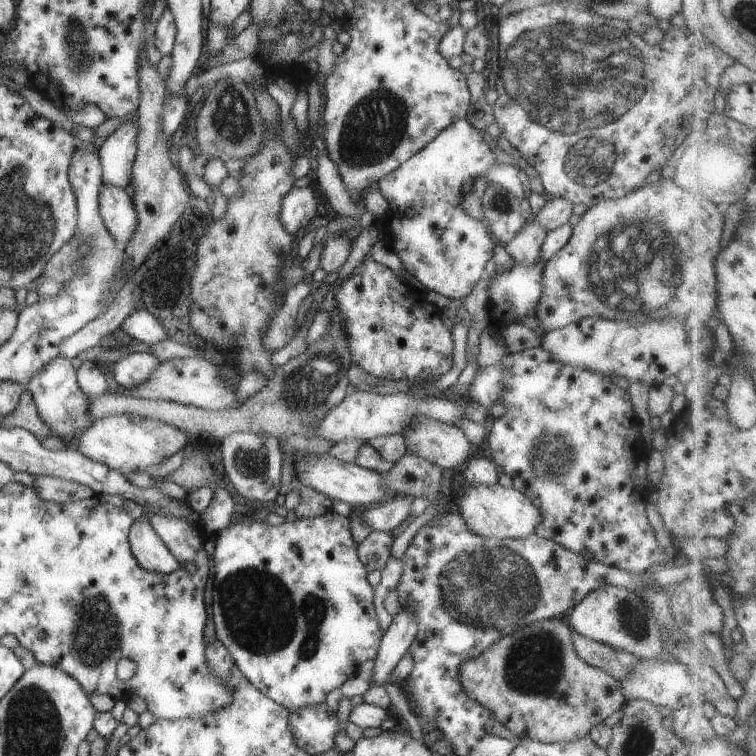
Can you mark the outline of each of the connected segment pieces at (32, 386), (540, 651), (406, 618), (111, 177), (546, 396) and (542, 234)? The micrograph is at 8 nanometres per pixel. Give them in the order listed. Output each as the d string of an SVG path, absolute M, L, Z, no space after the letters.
M62 356L50 360L44 368L40 368L32 376L32 380L25 385L25 389L31 392L32 400L38 408L38 415L50 428L52 435L62 437L67 450L76 451L74 434L88 428L93 420L90 420L90 414L88 414L90 399L78 385L77 370L72 366L71 360Z
M558 617L522 625L512 634L500 638L477 659L468 660L460 666L460 682L466 694L478 704L486 706L500 725L504 725L521 740L564 743L585 738L594 726L617 712L626 700L618 681L578 656L572 644L571 630L564 617Z
M400 610L393 618L389 628L384 632L378 652L376 652L375 668L372 670L370 688L382 686L398 662L405 656L410 644L416 638L416 616L414 610Z
M137 118L122 122L98 148L102 184L126 189L132 181L132 168L137 154Z
M538 346L537 348L526 348L526 350L516 352L516 354L508 354L506 364L504 364L504 394L500 394L500 396L502 398L500 398L499 404L506 408L506 412L500 418L492 419L484 446L497 467L504 470L512 478L513 488L526 494L540 508L542 520L540 520L540 526L536 528L535 534L537 536L552 540L560 546L564 546L567 550L580 554L586 560L602 562L630 573L644 573L650 568L654 568L654 564L663 563L664 566L664 562L676 563L680 559L671 540L669 538L662 540L648 522L646 500L650 497L650 480L647 461L650 449L642 438L641 422L633 410L628 393L620 390L604 374L594 374L594 372L584 370L580 366L574 368L574 366L562 364L560 360L552 360L552 354Z
M533 221L530 224L526 223L526 226L522 228L522 232L503 247L512 257L512 260L516 260L516 262L520 262L524 266L530 266L536 260L541 260L540 250L546 236L546 228Z

